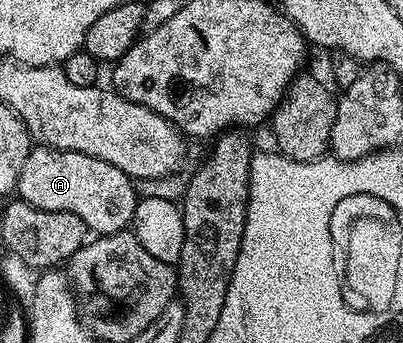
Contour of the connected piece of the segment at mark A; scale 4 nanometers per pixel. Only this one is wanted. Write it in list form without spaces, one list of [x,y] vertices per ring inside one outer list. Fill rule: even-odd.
[[[35,146],[32,147],[29,158],[25,158],[25,166],[21,166],[17,196],[41,210],[65,210],[69,214],[77,214],[77,218],[81,218],[81,222],[85,222],[87,229],[95,236],[112,236],[115,232],[124,231],[134,221],[137,188],[130,176],[126,176],[109,162],[101,162],[101,158],[93,158],[80,152]]]

